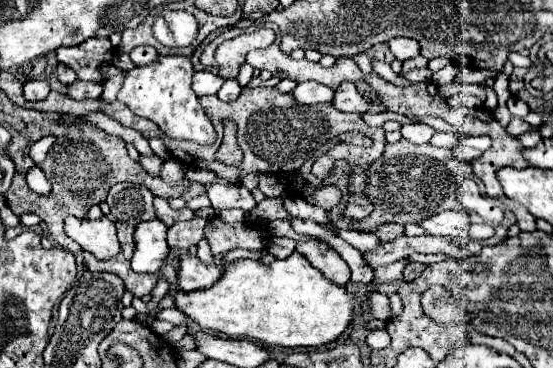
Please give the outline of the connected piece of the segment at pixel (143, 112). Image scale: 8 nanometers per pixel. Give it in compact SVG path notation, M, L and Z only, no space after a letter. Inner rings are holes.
M157 57L153 63L145 67L135 67L125 75L125 83L117 93L117 99L123 101L135 115L153 121L159 129L171 139L195 141L201 145L213 145L217 135L215 129L205 115L203 107L199 105L197 95L191 91L191 77L193 77L191 57Z

